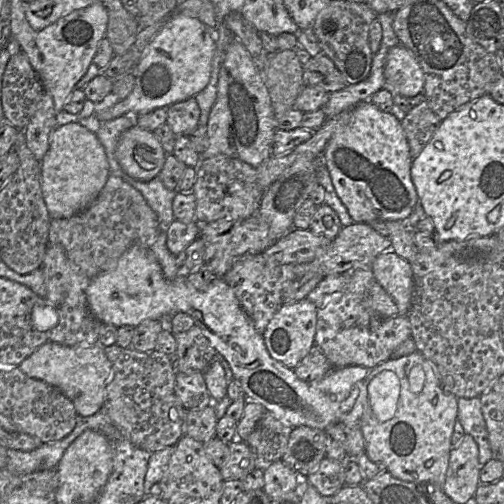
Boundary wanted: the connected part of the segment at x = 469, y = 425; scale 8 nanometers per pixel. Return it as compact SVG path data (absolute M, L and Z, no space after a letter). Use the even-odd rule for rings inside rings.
M480 397L458 398L458 421L465 434L471 435L479 448L480 469L495 457L491 450L486 422L482 413Z

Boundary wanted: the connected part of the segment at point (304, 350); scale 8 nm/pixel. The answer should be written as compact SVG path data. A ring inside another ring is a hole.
M307 297L295 303L282 305L262 334L267 350L273 359L291 369L300 363L315 344L317 311L316 305Z

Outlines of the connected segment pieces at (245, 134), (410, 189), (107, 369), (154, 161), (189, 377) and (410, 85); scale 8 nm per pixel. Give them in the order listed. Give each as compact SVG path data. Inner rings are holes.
M233 38L220 68L217 98L207 124L209 143L201 154L201 159L224 154L257 168L272 156L276 131L276 114L263 73L257 68L243 43Z
M369 100L351 109L350 121L329 140L323 154L335 191L356 223L406 219L418 196L411 180L409 144L401 122Z
M48 341L36 349L18 367L27 376L46 382L59 389L72 401L78 415L88 417L99 412L104 405L106 388L112 375L112 366L113 363L108 360L101 345L76 345L70 347Z
M133 125L119 137L116 158L132 178L148 182L159 176L167 153L153 131Z
M201 371L191 374L176 372L175 392L187 411L200 410L213 404L204 379L204 372Z
M402 44L392 47L384 68L385 85L392 95L414 97L424 90L424 73L416 57Z

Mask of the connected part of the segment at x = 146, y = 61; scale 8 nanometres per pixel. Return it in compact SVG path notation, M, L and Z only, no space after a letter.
M170 17L132 70L135 76L132 92L112 107L98 112L96 118L99 121L109 121L123 115L147 113L195 97L210 81L215 51L215 30L195 17Z

